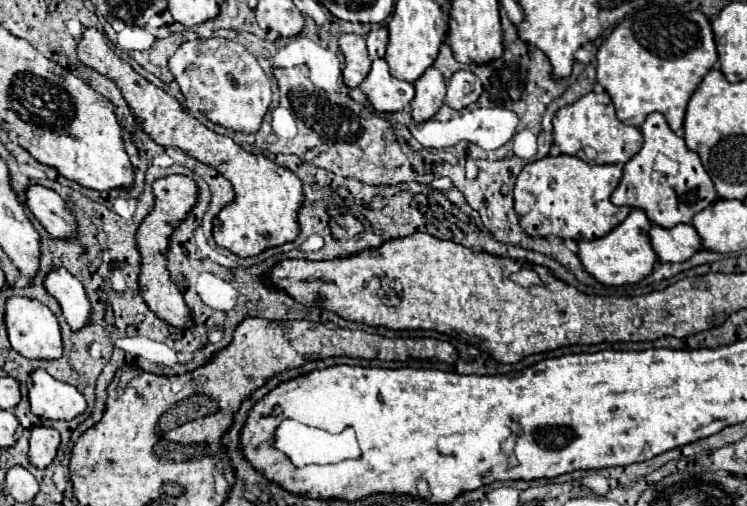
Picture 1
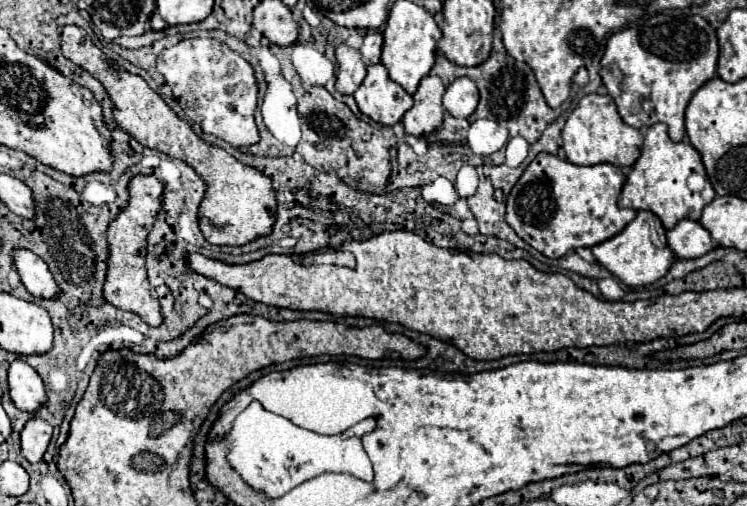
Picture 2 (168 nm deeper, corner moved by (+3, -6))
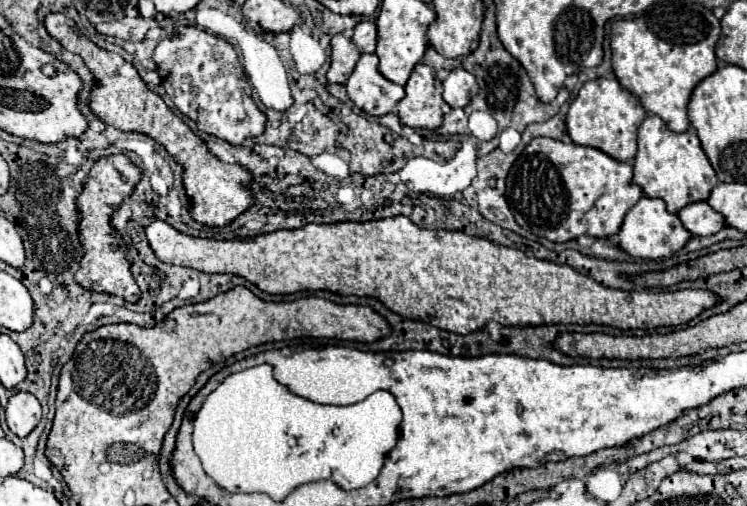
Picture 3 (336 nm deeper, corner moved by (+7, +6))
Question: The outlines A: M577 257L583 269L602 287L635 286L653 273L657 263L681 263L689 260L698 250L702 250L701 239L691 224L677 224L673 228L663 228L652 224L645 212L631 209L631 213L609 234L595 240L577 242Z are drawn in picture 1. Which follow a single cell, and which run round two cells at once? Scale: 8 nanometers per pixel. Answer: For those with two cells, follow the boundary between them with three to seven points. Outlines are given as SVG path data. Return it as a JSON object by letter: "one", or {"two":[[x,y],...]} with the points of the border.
{"A":{"two":[[652,224],[647,232],[647,237],[658,262]]}}

